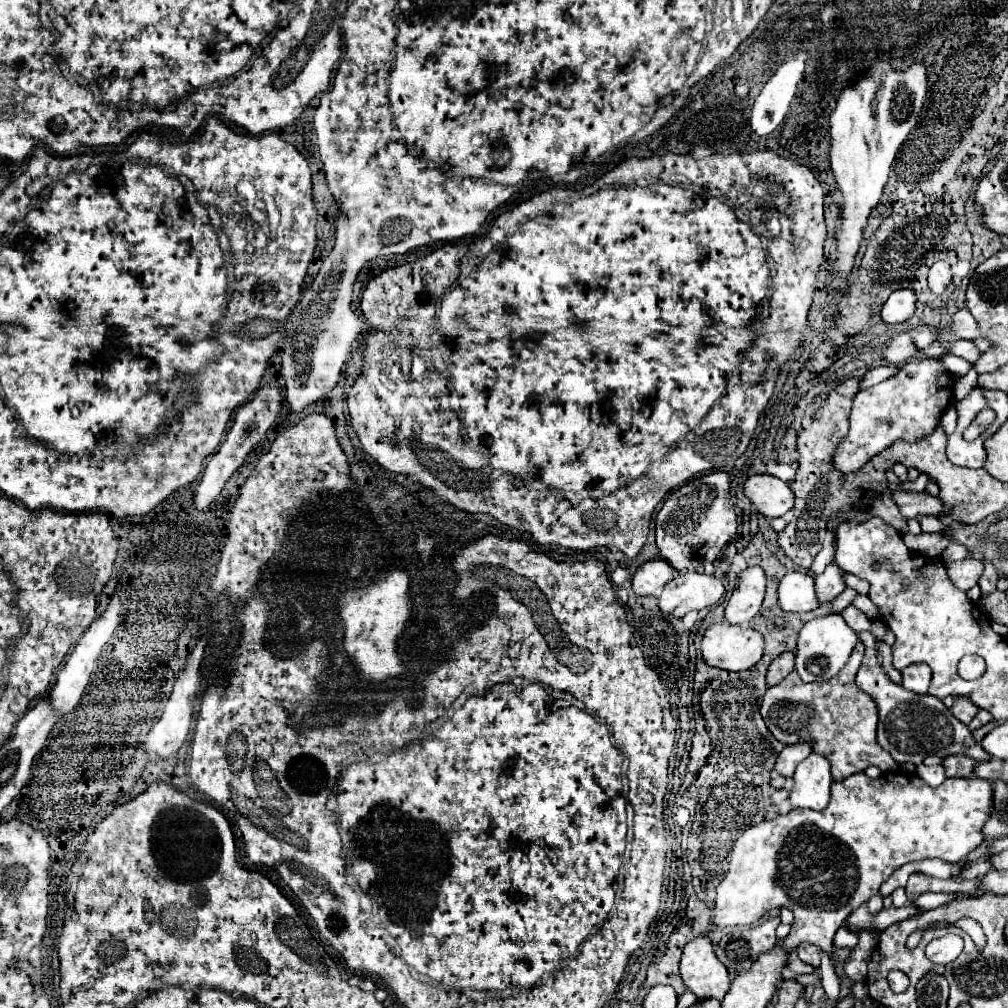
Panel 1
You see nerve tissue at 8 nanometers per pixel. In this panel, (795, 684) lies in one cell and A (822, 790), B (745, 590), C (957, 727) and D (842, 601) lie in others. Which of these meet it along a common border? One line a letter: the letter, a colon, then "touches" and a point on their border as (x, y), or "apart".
A: touches (827, 761)
B: apart
C: touches (876, 706)
D: apart

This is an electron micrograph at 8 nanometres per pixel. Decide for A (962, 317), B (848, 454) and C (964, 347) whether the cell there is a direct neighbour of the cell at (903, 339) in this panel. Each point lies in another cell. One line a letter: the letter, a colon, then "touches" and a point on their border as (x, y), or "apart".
A: apart
B: touches (906, 363)
C: apart

